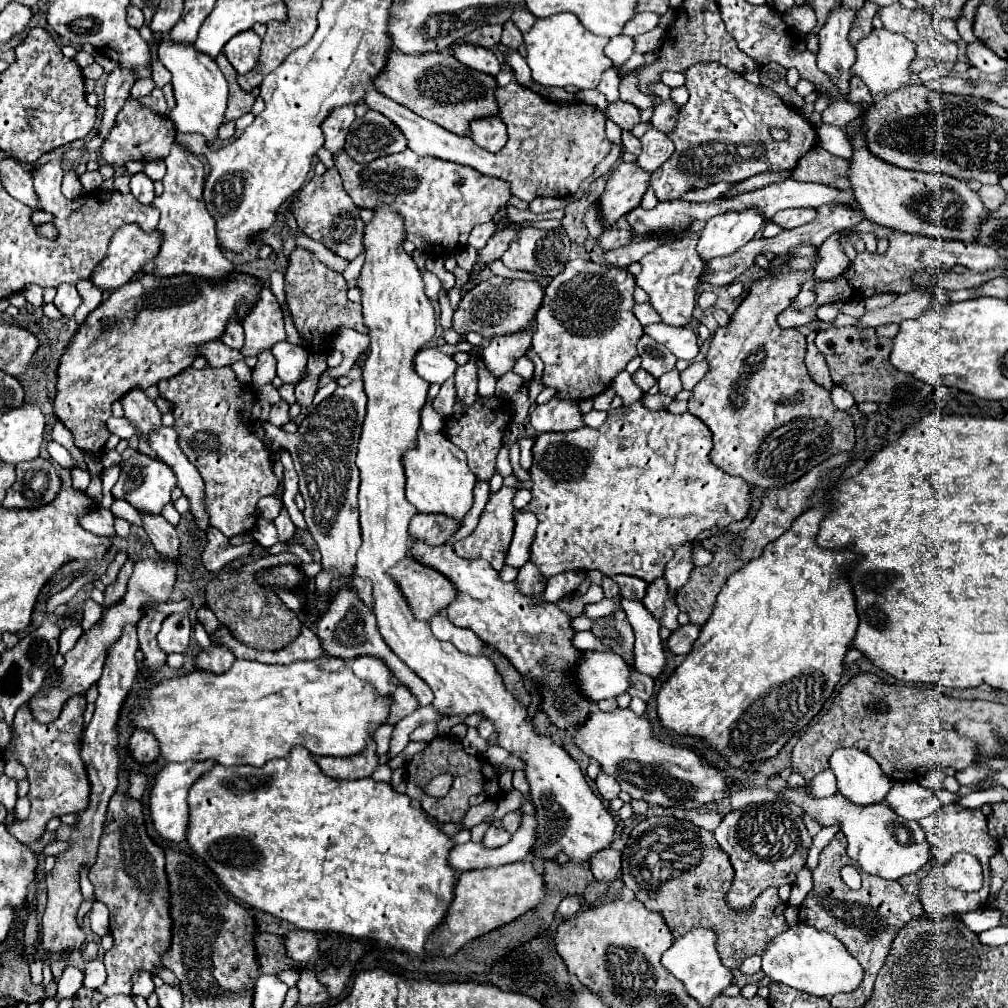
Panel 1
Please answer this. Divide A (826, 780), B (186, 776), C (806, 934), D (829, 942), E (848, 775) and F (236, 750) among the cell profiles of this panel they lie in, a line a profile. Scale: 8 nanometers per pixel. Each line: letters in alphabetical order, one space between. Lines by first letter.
A
B
C D
E
F

